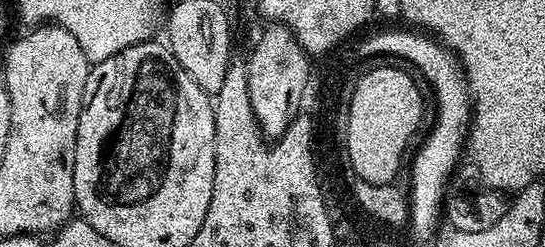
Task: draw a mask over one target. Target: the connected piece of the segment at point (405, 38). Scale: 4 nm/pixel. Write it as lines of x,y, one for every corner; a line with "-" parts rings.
387,30
369,37
363,44
360,55
389,55
399,58
408,58
421,69
425,78
431,84
437,110
445,110
445,106
465,106
465,123
469,126
461,126
461,139
468,141
469,128
472,125
472,94
469,91
469,82
461,67
461,61
448,47
442,46
436,39
424,33
410,30

